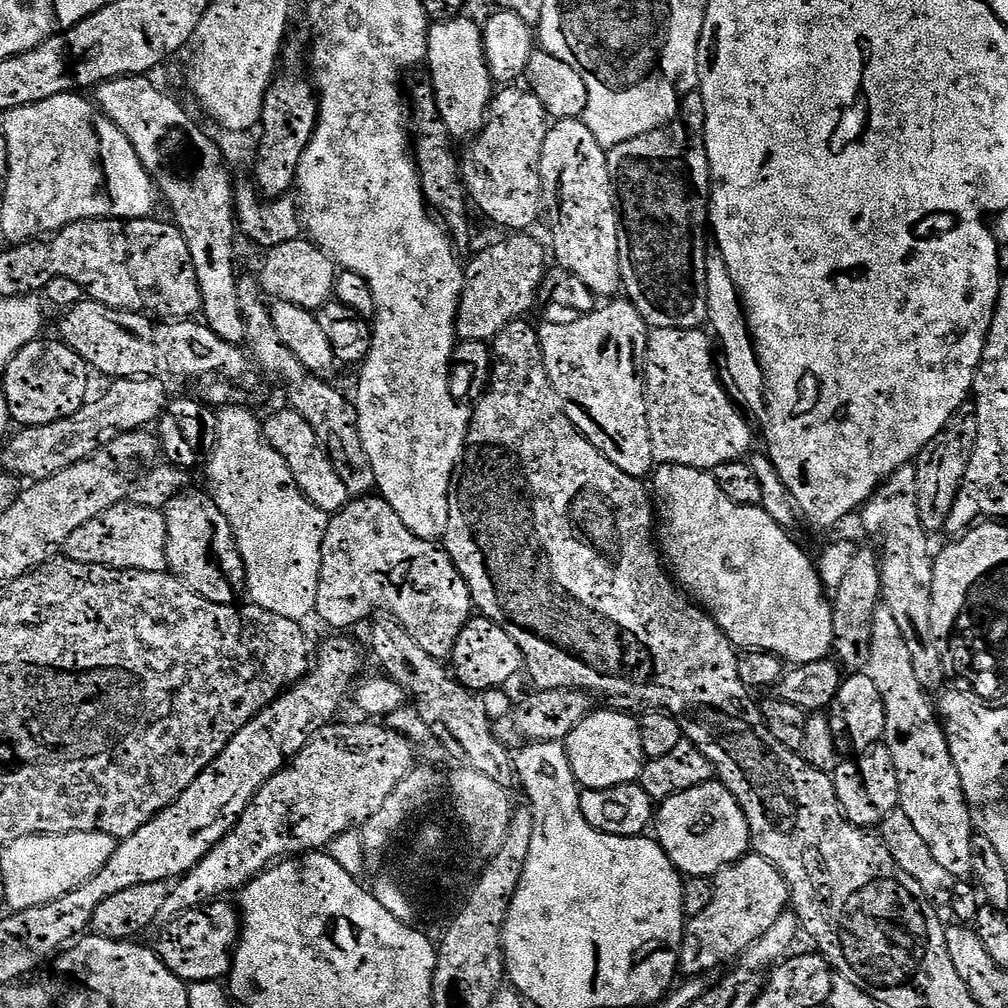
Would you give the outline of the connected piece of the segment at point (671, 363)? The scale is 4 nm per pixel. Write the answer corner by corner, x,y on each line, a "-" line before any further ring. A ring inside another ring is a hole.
654,328
648,333
648,349
644,355
644,390
648,402
652,458
657,465
677,464
683,468
714,470
723,464
743,461
747,457
744,455
752,448
753,425
739,407
736,409
732,405
733,397
729,389
720,385
716,368
712,365
713,341
705,332
700,328

